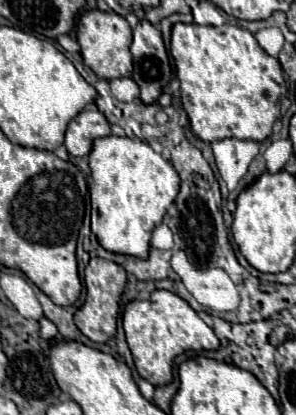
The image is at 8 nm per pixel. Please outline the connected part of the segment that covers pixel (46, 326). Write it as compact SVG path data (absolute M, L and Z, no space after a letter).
M41 317L41 319L39 319L39 333L41 333L41 337L43 337L45 341L49 341L51 337L57 337L57 335L59 335L55 323L51 323L47 317Z

